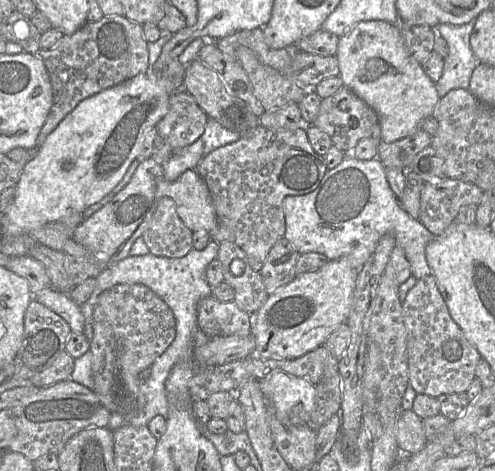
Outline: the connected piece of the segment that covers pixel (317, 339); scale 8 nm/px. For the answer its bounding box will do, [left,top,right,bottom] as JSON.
[248,257,358,359]

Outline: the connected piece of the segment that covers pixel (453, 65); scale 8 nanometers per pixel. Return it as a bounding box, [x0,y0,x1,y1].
[435,19,479,98]

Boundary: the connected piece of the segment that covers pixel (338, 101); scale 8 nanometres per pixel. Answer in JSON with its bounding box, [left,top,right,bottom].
[312,86,381,154]

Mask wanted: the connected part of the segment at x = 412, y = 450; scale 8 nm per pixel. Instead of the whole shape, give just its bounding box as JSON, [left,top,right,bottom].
[396,410,428,455]

